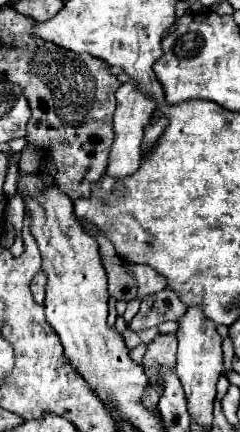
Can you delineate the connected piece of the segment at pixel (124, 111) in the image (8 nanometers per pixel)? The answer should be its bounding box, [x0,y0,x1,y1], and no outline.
[105,82,153,180]

